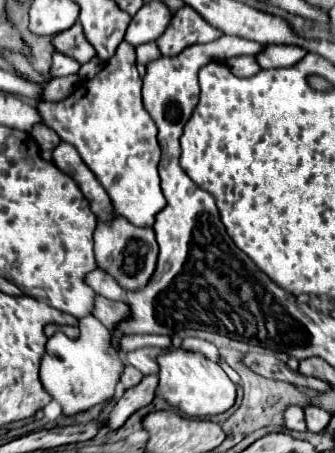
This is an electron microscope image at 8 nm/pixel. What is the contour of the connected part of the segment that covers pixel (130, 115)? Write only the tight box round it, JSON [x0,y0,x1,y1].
[39,42,165,228]

